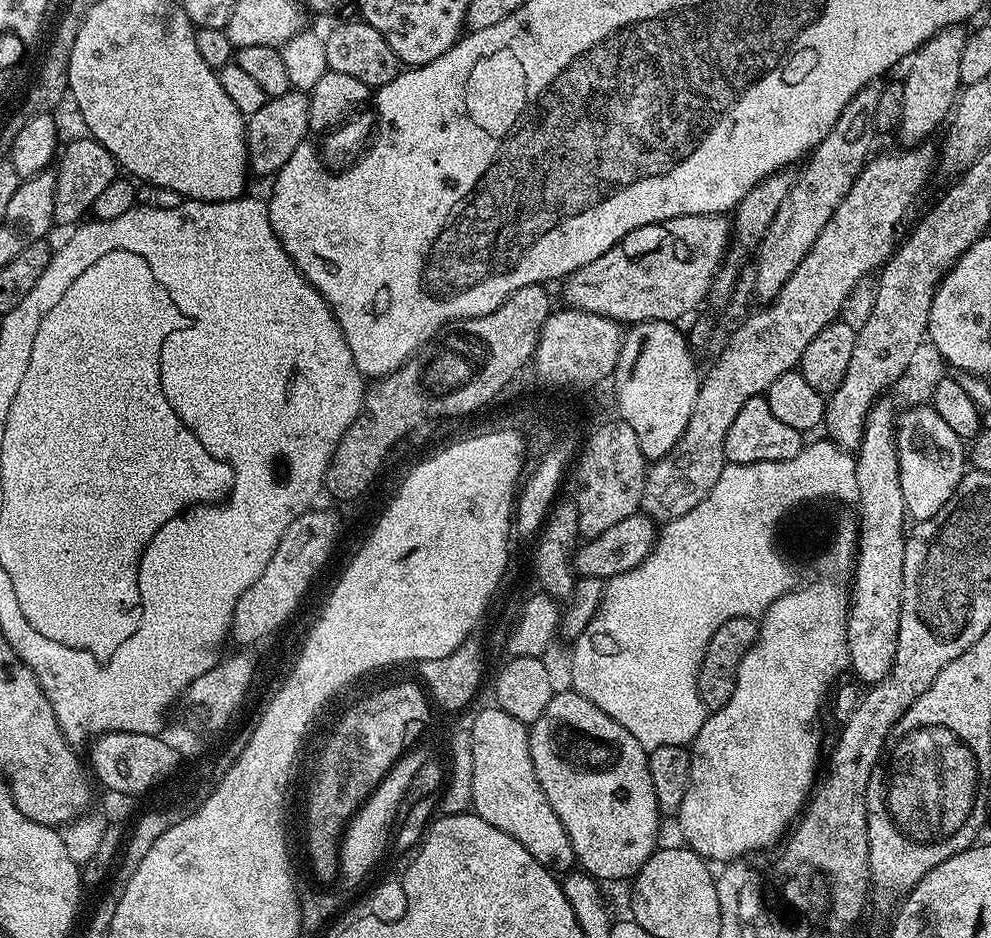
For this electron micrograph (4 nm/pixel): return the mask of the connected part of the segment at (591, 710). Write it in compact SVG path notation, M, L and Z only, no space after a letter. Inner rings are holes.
M571 690L555 693L552 701L546 706L546 710L542 710L540 717L530 725L530 754L534 762L536 777L542 786L542 794L546 794L546 802L550 802L550 806L554 806L554 814L558 814L558 818L570 838L572 849L576 855L576 864L589 876L595 876L601 882L607 882L607 880L628 882L636 877L658 847L656 835L660 832L660 820L662 821L658 798L654 798L654 782L650 782L648 752L640 745L638 738L634 738L634 734L630 734L630 730L626 730L618 722L614 722L614 718L610 718L610 714L598 710L598 706L594 706L594 702L590 702L581 692Z

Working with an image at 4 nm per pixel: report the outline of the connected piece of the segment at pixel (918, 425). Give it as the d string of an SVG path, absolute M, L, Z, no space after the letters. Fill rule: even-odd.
M927 403L906 411L909 412L901 411L896 421L896 451L900 454L898 466L904 511L913 521L918 521L938 514L950 494L954 494L966 471L966 444Z

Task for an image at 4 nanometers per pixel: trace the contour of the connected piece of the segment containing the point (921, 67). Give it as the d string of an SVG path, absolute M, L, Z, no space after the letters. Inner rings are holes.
M953 26L944 28L934 34L928 41L913 52L910 57L912 69L908 77L902 80L904 85L904 105L898 136L901 136L908 146L920 146L936 127L943 125L949 119L950 113L955 109L956 101L962 91L958 62L962 62L962 50L966 32L963 27Z

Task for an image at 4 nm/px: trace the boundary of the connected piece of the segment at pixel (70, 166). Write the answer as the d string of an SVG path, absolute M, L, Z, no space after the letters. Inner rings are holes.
M91 138L69 139L65 144L65 148L63 145L59 149L58 163L54 168L56 174L54 221L57 225L72 224L71 226L76 226L91 213L94 201L102 195L102 190L106 190L106 186L110 186L110 182L118 179L118 165L110 154L110 150L106 150L106 146L102 146L97 140Z

